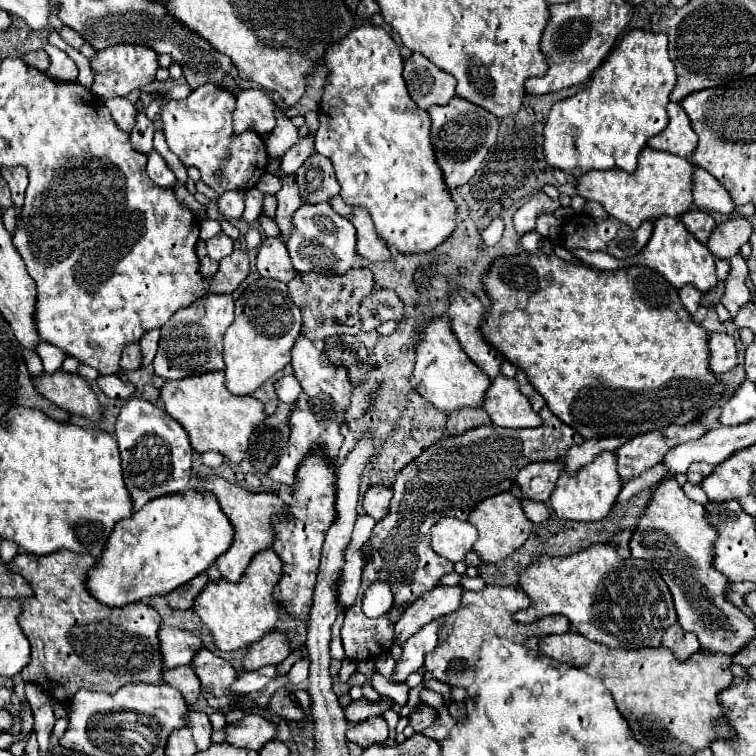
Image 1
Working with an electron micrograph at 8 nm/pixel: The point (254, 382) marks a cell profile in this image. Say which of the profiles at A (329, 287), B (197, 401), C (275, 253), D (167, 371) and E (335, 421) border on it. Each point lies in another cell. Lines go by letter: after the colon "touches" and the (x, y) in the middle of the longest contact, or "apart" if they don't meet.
A: touches (295, 305)
B: touches (229, 389)
C: touches (273, 279)
D: touches (223, 336)
E: touches (292, 347)

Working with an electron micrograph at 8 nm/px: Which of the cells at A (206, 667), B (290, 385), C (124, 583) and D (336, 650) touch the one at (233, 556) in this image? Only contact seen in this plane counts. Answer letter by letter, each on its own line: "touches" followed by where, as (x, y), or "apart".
A: apart
B: apart
C: touches (225, 515)
D: apart

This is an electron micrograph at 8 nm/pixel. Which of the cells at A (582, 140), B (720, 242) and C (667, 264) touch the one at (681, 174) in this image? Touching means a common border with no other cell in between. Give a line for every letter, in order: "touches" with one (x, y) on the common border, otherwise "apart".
A: touches (615, 168)
B: apart
C: touches (667, 215)

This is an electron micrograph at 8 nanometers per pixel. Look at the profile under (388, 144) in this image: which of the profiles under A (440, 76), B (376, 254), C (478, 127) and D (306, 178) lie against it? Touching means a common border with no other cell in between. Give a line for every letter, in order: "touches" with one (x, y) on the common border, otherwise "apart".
A: touches (408, 91)
B: touches (370, 218)
C: touches (435, 152)
D: touches (333, 170)

